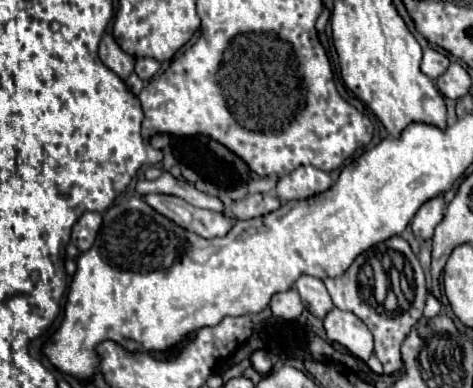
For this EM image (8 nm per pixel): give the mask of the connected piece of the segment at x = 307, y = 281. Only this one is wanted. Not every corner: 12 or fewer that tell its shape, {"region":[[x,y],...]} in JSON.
{"region":[[304,274],[294,286],[304,308],[324,318],[334,306],[320,278]]}

